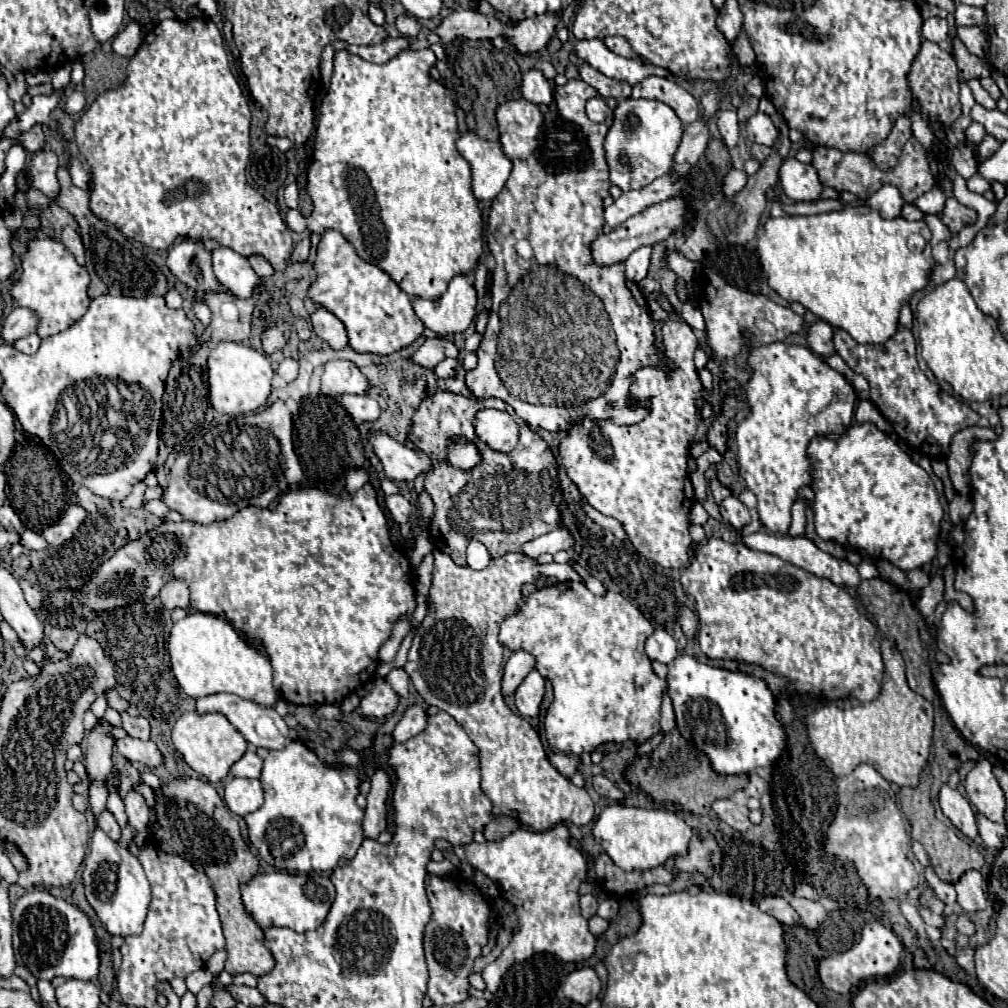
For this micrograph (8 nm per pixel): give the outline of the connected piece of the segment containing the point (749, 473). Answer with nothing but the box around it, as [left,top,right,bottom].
[737,342,857,534]

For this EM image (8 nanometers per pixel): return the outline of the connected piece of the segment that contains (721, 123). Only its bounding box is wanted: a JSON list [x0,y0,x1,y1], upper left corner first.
[717,110,739,148]

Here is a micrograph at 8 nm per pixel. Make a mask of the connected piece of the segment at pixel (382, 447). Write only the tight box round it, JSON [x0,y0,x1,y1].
[367,430,431,482]

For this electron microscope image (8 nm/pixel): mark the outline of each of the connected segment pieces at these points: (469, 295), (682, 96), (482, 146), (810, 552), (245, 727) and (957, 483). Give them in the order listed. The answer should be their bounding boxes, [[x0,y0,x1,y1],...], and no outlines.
[[413,276,477,336],[631,76,699,124],[457,132,511,200],[743,532,859,588],[195,694,291,750],[947,426,997,494]]

